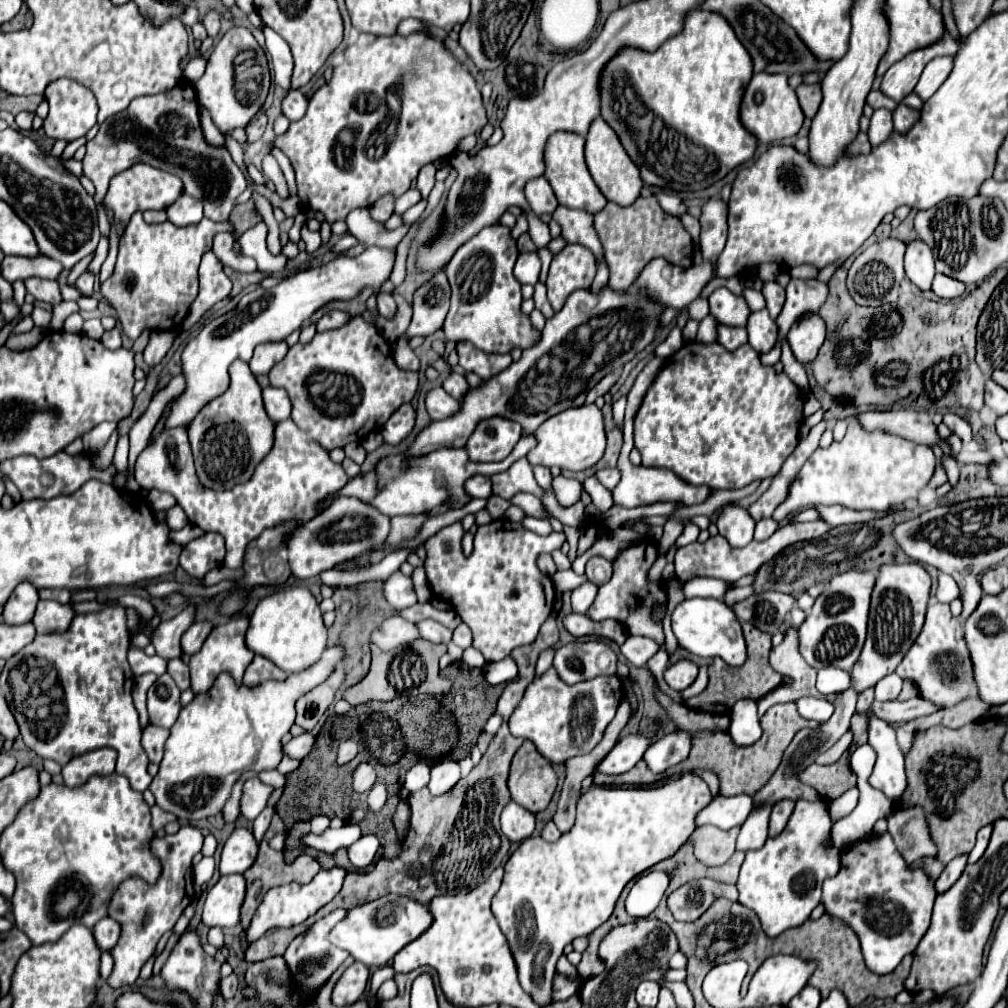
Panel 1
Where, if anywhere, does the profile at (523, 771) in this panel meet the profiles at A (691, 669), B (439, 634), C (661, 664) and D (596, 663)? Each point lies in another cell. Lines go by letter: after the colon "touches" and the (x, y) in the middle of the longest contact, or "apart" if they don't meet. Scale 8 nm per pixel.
A: apart
B: apart
C: apart
D: apart

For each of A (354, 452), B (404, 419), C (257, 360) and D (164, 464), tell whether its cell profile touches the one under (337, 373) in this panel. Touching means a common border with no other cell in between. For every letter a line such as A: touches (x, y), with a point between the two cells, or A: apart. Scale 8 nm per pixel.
A: touches (352, 442)
B: touches (392, 414)
C: touches (279, 360)
D: touches (309, 435)

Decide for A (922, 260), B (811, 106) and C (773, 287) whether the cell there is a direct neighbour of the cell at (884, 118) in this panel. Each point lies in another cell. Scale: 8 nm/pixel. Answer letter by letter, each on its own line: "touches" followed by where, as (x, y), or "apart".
A: apart
B: apart
C: apart

